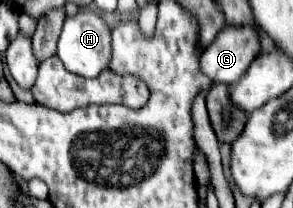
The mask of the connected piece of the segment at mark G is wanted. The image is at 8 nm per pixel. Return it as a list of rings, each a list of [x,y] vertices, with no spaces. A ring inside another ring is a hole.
[[[224,26],[216,40],[204,48],[200,68],[214,82],[236,84],[260,54],[260,38],[254,26]]]

